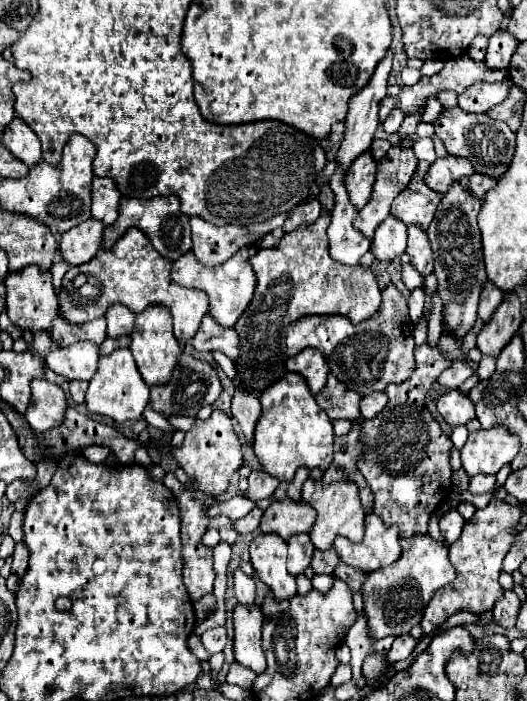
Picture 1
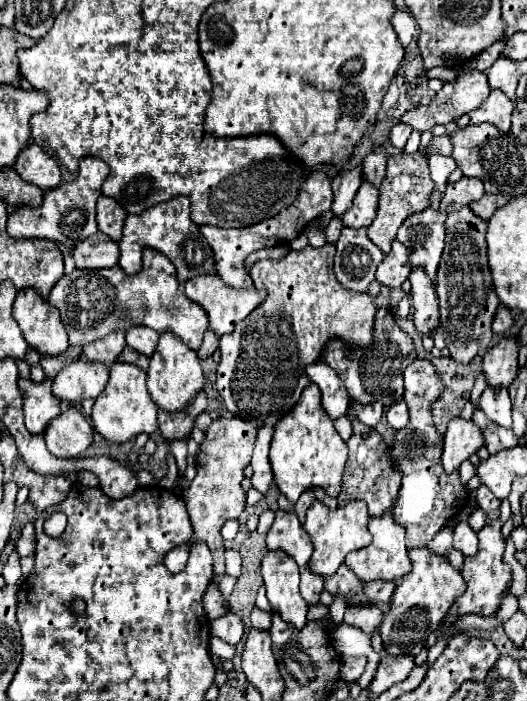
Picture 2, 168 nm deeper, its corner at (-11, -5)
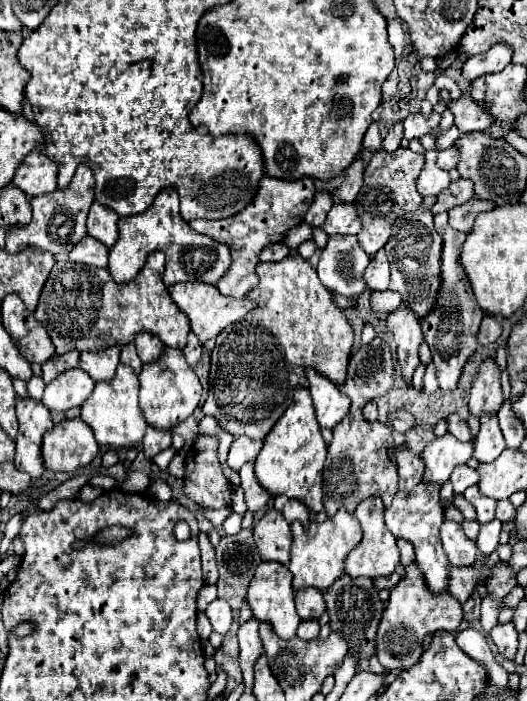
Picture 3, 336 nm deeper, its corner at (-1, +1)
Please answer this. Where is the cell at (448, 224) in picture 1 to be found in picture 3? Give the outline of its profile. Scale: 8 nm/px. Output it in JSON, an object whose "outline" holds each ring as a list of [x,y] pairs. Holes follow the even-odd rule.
{"outline":[[[446,212],[434,216],[434,226],[436,226],[438,234],[444,238],[442,288],[438,294],[438,306],[428,314],[428,318],[422,320],[422,330],[424,330],[424,342],[430,346],[430,352],[432,352],[432,362],[436,366],[438,384],[444,392],[450,392],[450,390],[456,390],[464,364],[478,348],[476,334],[478,334],[478,328],[480,328],[480,322],[484,316],[476,304],[474,292],[472,292],[470,282],[466,278],[466,272],[460,264],[460,250],[462,250],[462,244],[466,240],[466,234],[450,228]]]}

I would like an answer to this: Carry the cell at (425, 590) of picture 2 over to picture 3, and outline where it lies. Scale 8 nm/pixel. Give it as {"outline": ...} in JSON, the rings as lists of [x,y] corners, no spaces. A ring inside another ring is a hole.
{"outline":[[[412,562],[406,566],[406,576],[390,590],[390,600],[386,604],[386,610],[384,610],[380,626],[378,626],[376,656],[378,656],[380,664],[390,672],[408,670],[410,666],[414,666],[420,660],[420,656],[424,652],[422,644],[428,634],[434,634],[438,630],[456,632],[460,622],[462,622],[460,602],[452,594],[440,594],[440,596],[430,594],[428,586],[422,578],[422,572]]]}

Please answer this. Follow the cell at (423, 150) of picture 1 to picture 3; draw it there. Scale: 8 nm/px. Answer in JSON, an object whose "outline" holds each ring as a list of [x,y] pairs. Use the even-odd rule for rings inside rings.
{"outline":[[[450,146],[450,148],[446,148],[446,150],[440,150],[440,152],[438,152],[438,166],[448,172],[448,170],[456,168],[458,158],[460,158],[460,154],[458,154],[458,148],[456,148],[456,146]]]}

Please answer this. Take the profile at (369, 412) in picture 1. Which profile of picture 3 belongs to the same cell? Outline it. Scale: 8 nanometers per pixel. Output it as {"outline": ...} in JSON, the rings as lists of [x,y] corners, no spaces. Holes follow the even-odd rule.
{"outline":[[[398,410],[398,412],[394,412],[392,416],[390,416],[390,422],[392,422],[392,428],[396,430],[396,432],[408,432],[408,430],[412,430],[414,426],[416,426],[416,420],[414,420],[414,416],[410,414],[410,412],[404,412],[404,410]]]}

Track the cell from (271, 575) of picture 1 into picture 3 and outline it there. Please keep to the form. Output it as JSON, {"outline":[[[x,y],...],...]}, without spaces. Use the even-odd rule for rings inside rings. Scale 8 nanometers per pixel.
{"outline":[[[262,562],[262,566],[256,568],[256,574],[248,586],[246,602],[252,610],[252,616],[258,622],[268,622],[272,630],[284,638],[290,640],[296,636],[296,628],[300,624],[300,618],[294,608],[294,590],[292,590],[292,574],[286,566],[280,566],[278,562]]]}

